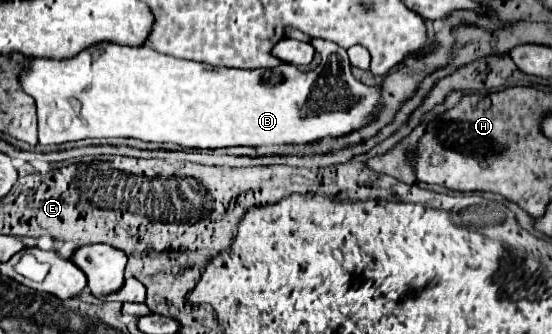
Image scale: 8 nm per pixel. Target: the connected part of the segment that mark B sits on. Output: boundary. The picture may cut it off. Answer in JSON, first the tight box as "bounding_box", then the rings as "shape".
{"bounding_box":[18,44,380,148],"shape":[[[98,44],[96,50],[88,48],[86,52],[80,52],[78,56],[72,56],[70,60],[46,60],[46,58],[26,58],[24,70],[18,76],[22,90],[36,100],[38,106],[38,142],[48,146],[48,144],[64,144],[64,142],[74,142],[82,138],[140,138],[144,142],[174,142],[182,148],[224,148],[224,146],[238,146],[238,144],[248,144],[248,146],[262,146],[262,144],[306,144],[306,142],[316,142],[324,136],[342,136],[352,132],[354,128],[366,126],[370,122],[370,116],[374,112],[374,106],[378,102],[380,90],[376,86],[366,86],[358,82],[352,72],[350,72],[350,62],[348,54],[344,48],[328,48],[328,58],[322,58],[318,68],[312,72],[300,72],[296,66],[280,66],[280,80],[278,80],[278,70],[276,68],[266,68],[266,70],[240,70],[240,68],[220,68],[220,66],[210,66],[194,60],[182,60],[174,56],[160,54],[152,50],[150,46],[142,48],[130,48],[122,44]]]}

